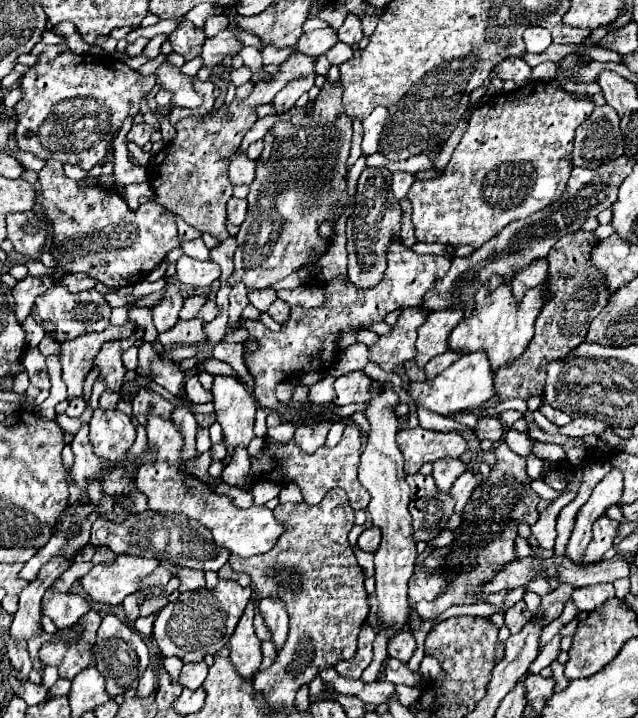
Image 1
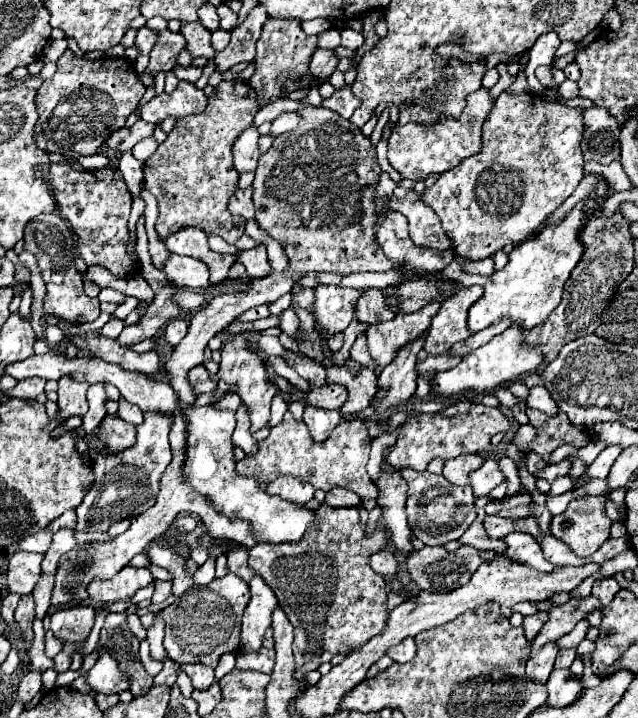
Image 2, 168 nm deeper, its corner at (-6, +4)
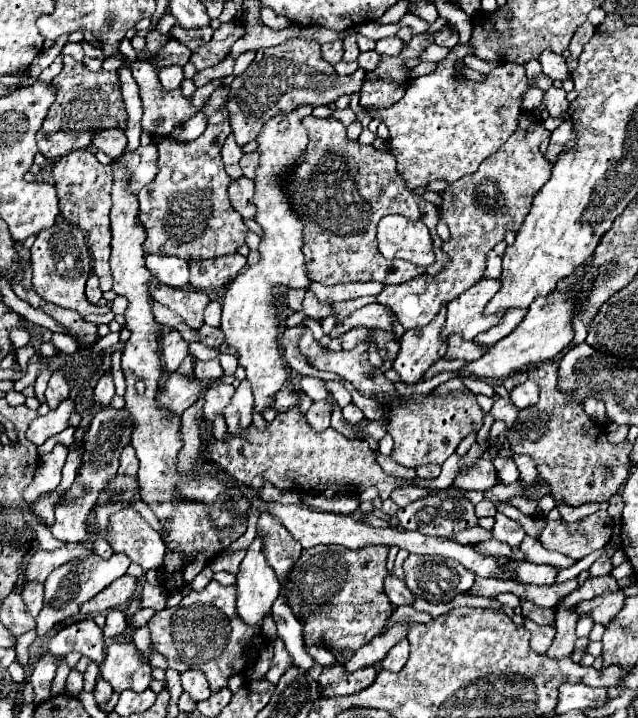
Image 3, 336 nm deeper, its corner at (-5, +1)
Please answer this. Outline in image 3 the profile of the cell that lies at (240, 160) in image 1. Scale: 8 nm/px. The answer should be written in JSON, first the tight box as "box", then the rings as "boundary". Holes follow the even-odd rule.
{"box":[222,135,242,165],"boundary":[[[230,135],[222,147],[222,161],[226,165],[232,165],[232,163],[238,163],[242,157],[242,147],[236,143],[234,135]]]}

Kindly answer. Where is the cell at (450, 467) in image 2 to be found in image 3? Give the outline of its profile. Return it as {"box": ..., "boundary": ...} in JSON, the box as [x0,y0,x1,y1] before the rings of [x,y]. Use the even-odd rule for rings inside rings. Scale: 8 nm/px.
{"box":[454,457,498,491],"boundary":[[[482,457],[476,461],[476,465],[468,473],[458,475],[454,479],[454,485],[464,491],[488,491],[494,485],[498,485],[498,475],[494,471],[492,461]]]}

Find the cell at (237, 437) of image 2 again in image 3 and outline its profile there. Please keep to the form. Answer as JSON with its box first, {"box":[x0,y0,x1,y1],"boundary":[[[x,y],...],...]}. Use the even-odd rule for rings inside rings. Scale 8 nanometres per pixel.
{"box":[224,379,254,435],"boundary":[[[244,379],[240,381],[240,387],[232,397],[230,407],[226,407],[224,411],[224,419],[232,435],[240,435],[240,431],[252,423],[252,405],[254,405],[252,389],[250,389],[250,383],[246,383]]]}

